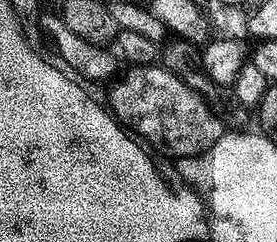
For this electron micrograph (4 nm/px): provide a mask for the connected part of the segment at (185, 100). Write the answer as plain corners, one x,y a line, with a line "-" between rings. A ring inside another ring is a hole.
130,65
125,75
109,90
107,105
117,121
136,137
147,140
170,159
194,158
207,152
227,128
217,118
217,110
183,84
177,74
164,65

